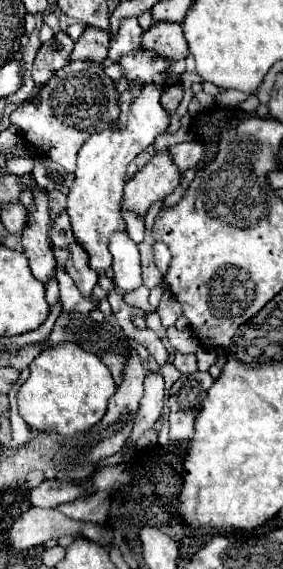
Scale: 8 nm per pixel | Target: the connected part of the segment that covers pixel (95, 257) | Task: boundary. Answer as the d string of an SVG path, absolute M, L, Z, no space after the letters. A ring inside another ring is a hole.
M138 51L122 57L120 65L124 67L124 77L130 79L130 91L120 95L122 103L122 125L110 133L92 135L78 153L78 167L74 171L76 181L68 193L68 215L72 219L72 231L80 247L88 253L88 263L94 271L104 273L110 269L110 237L116 231L126 231L126 223L120 215L120 199L126 183L126 171L132 159L136 159L148 145L154 143L154 137L164 133L170 125L168 113L160 105L162 95L162 73L168 71L168 63L154 53Z

